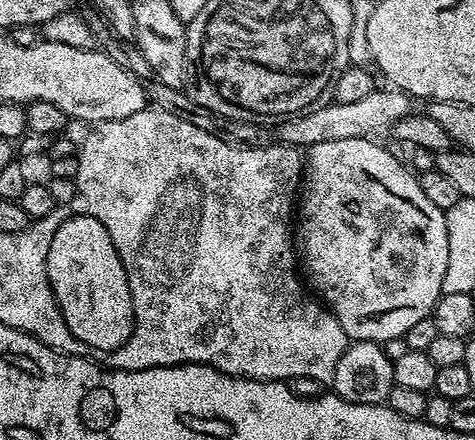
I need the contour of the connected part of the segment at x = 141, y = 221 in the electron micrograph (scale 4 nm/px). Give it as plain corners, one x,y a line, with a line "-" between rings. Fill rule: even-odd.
152,108
140,110
132,116
123,116
123,120
98,122
90,130
93,131
79,142
75,179
77,195
67,203
67,210
70,215
91,214
107,228
118,250
119,260
126,270
130,294
133,297
133,331
121,347
104,355
104,365
111,370
146,370
194,362
236,378
286,384
292,383
294,381
292,378
310,378
313,382
332,383
335,364
339,364
339,356
343,356
345,347
351,340
343,332
339,320
331,311
316,297
313,299
305,295
306,287
299,277
299,266
295,261
295,242
291,237
291,223
295,218
295,199
303,181
302,151
296,146
284,144
233,146
230,142
224,142
220,133
212,134
203,132
203,128
195,128
195,124
188,117
180,118
169,110

